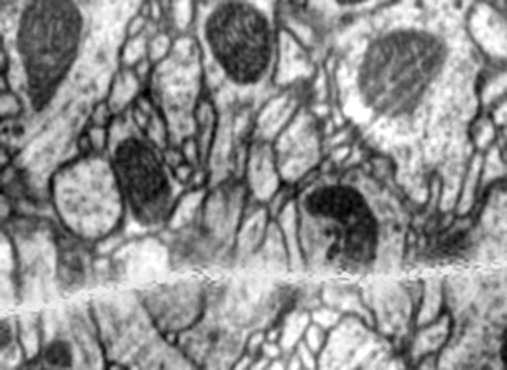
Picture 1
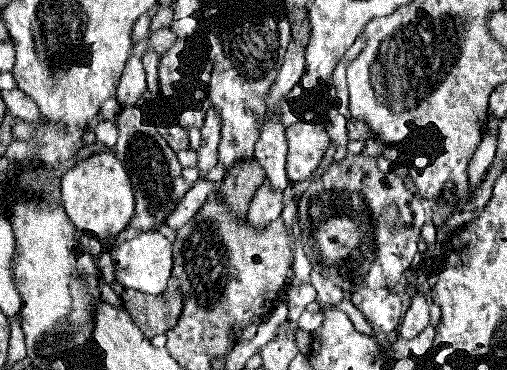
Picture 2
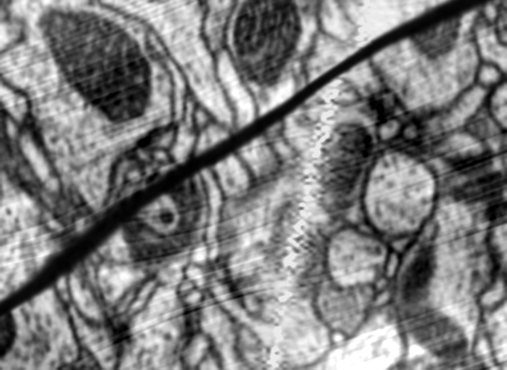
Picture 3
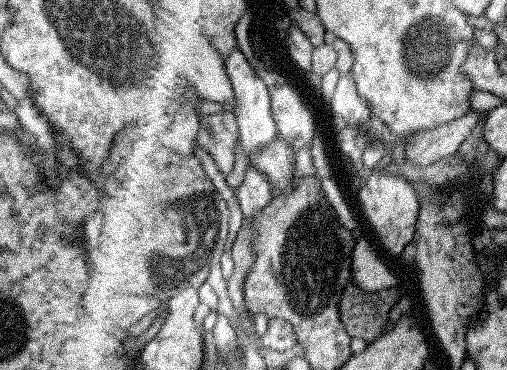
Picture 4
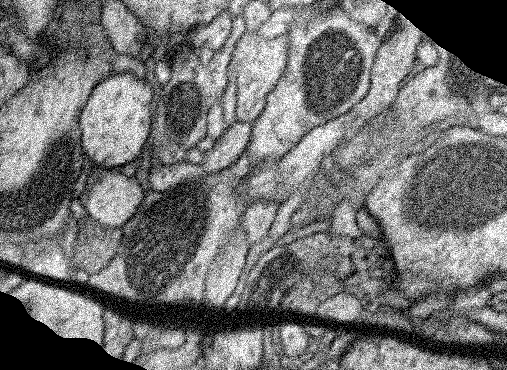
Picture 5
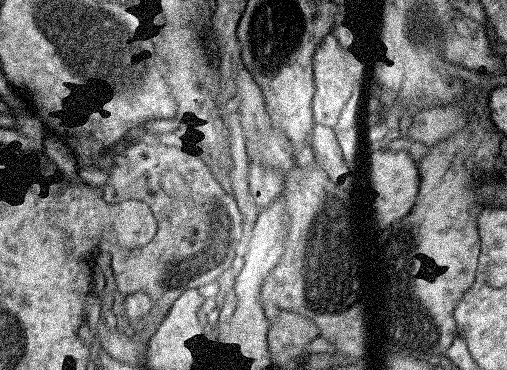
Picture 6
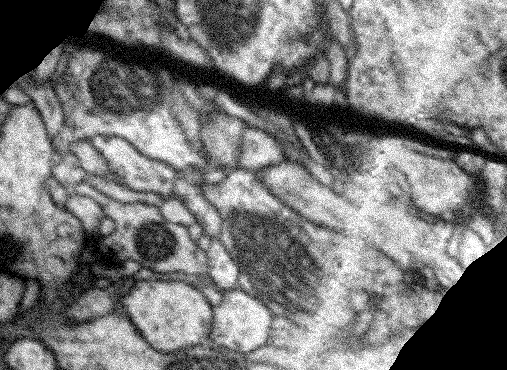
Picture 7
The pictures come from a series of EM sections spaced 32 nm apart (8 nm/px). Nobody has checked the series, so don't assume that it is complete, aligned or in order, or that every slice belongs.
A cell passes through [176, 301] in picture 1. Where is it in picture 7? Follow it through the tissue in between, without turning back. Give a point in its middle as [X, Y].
[288, 333]

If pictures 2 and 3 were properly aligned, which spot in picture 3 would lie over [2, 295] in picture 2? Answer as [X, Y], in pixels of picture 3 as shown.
[496, 294]

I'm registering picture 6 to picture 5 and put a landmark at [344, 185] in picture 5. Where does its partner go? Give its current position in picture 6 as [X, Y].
[203, 113]

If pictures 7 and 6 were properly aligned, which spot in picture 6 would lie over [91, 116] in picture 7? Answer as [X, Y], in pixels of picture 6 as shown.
[316, 21]

